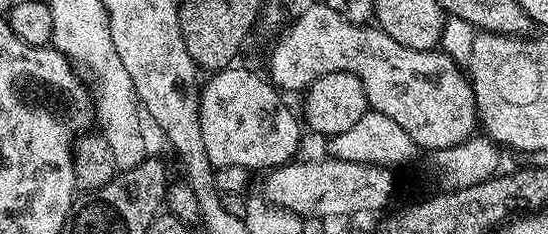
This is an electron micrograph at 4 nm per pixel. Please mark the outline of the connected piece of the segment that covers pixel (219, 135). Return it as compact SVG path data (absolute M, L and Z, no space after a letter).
M237 68L214 72L199 93L201 134L209 162L214 167L230 165L250 171L268 171L290 164L298 156L297 148L301 145L303 125L298 114L296 117L281 102L282 94L272 81L249 69Z

